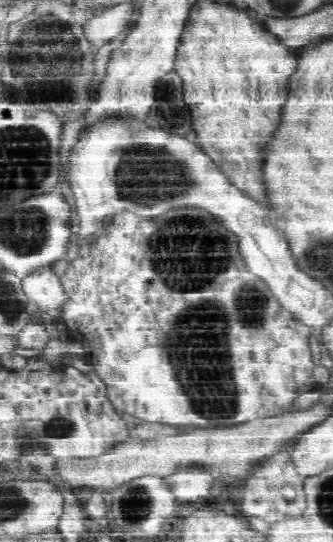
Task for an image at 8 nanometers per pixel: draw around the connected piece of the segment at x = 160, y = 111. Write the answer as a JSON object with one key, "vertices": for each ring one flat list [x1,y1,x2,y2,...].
{"vertices":[[172,69,156,81,156,102,144,122,149,128,164,129,180,136,191,130,192,115,184,100,182,77]]}

